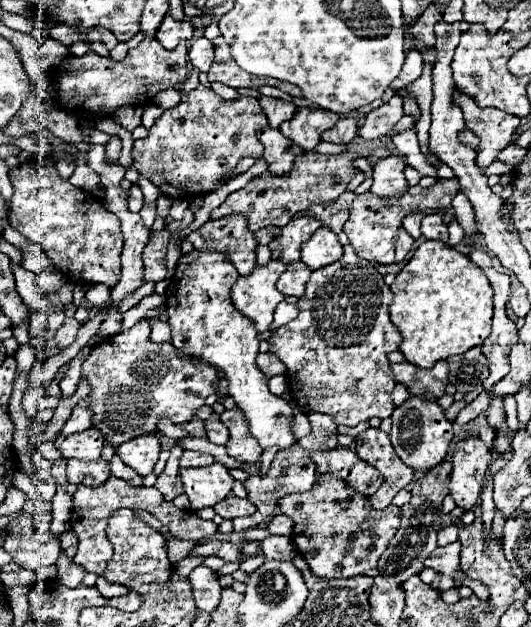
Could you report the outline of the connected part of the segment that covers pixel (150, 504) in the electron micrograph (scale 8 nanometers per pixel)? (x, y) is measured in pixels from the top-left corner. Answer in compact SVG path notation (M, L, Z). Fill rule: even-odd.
M110 478L104 486L100 488L88 488L88 486L78 486L76 494L74 494L74 508L72 508L72 528L80 540L80 548L76 554L76 564L82 566L86 572L92 572L96 576L102 576L106 570L108 560L112 558L112 546L106 538L106 518L114 514L114 510L118 508L130 508L130 510L146 510L152 516L162 516L160 522L166 524L166 506L172 506L170 502L164 500L164 496L156 490L156 488L138 488L132 486L126 480L120 478ZM102 516L102 518L98 518Z

